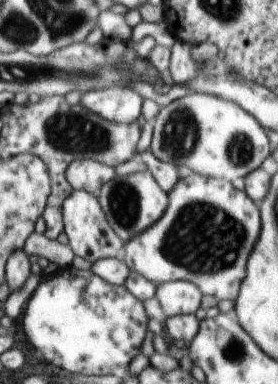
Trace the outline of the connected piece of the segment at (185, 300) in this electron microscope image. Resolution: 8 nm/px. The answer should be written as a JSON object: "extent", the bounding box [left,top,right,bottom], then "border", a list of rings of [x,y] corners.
{"extent":[156,281,201,317],"border":[[[187,281],[166,282],[158,285],[156,298],[168,317],[195,314],[201,308],[201,293],[196,283]]]}

